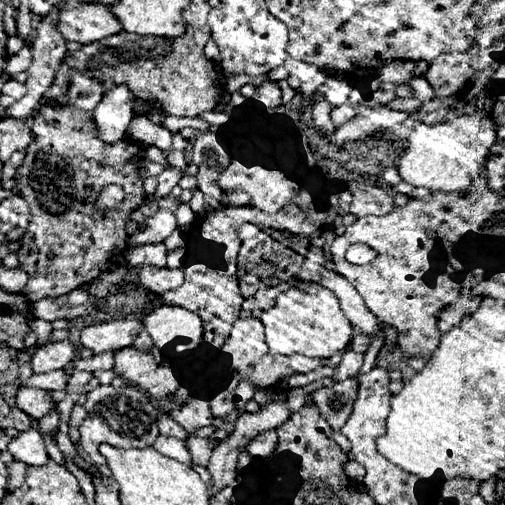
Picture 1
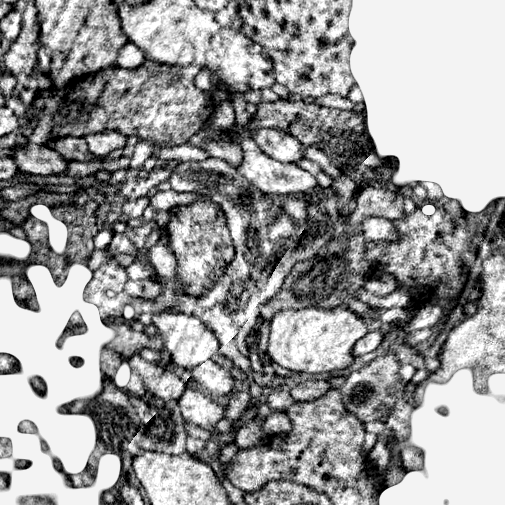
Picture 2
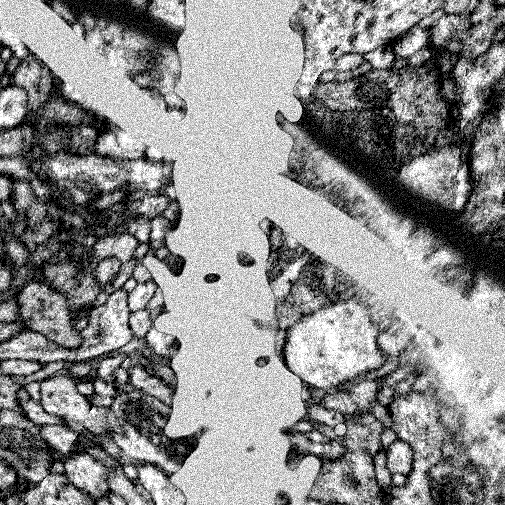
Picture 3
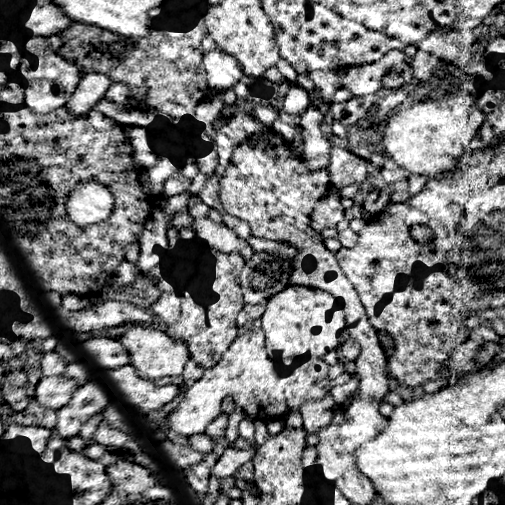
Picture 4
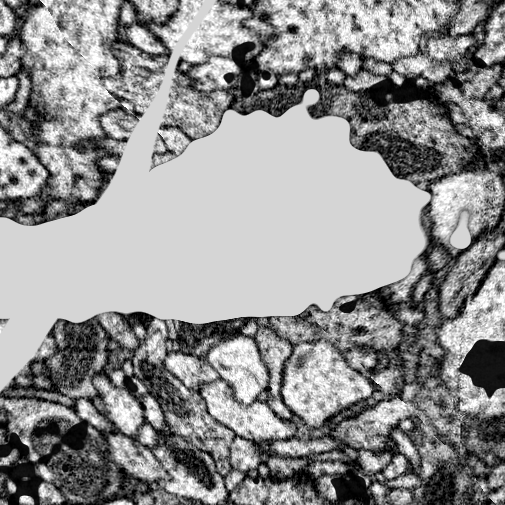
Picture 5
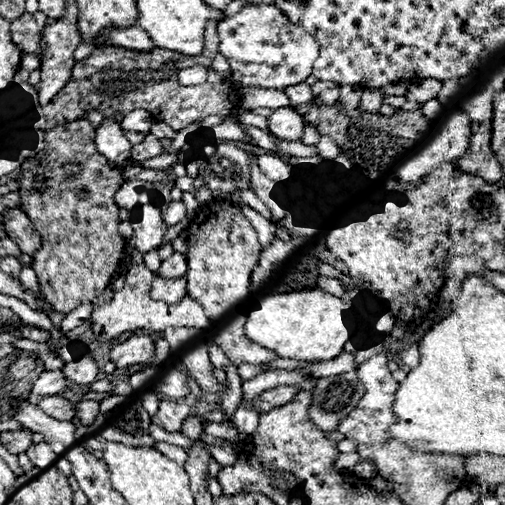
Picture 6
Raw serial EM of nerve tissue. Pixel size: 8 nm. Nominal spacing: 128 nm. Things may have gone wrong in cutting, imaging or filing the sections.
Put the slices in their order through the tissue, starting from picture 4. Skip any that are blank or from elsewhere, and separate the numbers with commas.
4, 1, 6, 2, 3, 5

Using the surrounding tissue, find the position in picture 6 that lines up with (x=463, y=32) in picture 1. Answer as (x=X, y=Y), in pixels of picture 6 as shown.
(x=470, y=55)

